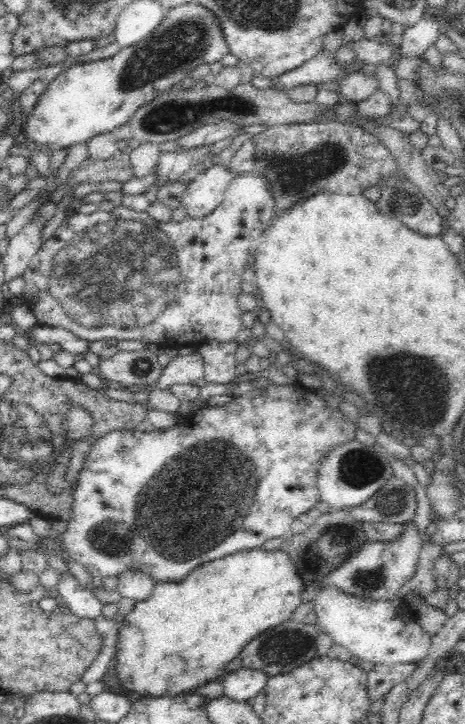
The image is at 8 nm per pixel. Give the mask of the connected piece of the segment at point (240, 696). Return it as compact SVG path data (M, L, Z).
M241 667L236 672L226 674L219 681L226 698L246 703L264 689L266 680L268 680L266 673Z

